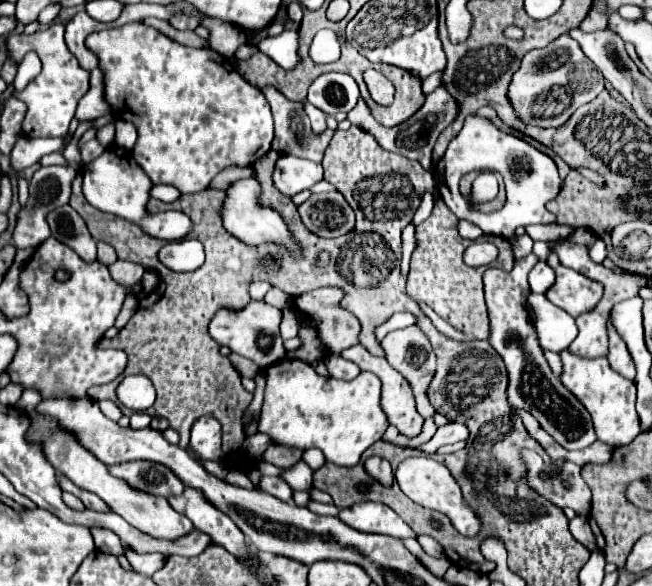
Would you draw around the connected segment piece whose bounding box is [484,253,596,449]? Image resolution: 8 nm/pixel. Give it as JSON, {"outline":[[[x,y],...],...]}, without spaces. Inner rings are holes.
{"outline":[[[532,253],[514,263],[510,273],[490,267],[484,273],[484,291],[486,307],[490,315],[490,345],[500,353],[510,375],[508,401],[524,411],[530,411],[562,447],[566,449],[584,449],[596,441],[592,419],[588,417],[586,407],[560,383],[560,377],[552,373],[544,349],[540,347],[536,327],[528,313],[528,273],[538,263],[538,257]]]}

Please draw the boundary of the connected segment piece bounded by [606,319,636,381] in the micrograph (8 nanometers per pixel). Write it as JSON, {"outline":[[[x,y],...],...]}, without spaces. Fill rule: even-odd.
{"outline":[[[608,319],[606,323],[608,327],[608,341],[610,341],[610,365],[614,371],[618,371],[620,375],[624,375],[626,379],[632,379],[636,377],[636,367],[634,367],[634,361],[628,353],[628,347],[624,343],[624,339],[620,339],[618,331],[612,327],[612,321]]]}

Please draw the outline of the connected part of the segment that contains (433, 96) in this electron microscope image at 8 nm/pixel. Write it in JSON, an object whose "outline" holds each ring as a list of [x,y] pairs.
{"outline":[[[444,85],[436,87],[426,97],[426,103],[422,105],[422,109],[418,113],[414,113],[408,121],[404,121],[402,125],[396,125],[396,127],[384,127],[384,125],[380,125],[372,117],[370,109],[368,109],[368,105],[366,105],[366,101],[362,97],[358,99],[356,107],[348,113],[348,119],[352,121],[352,125],[356,125],[356,127],[360,127],[360,129],[364,129],[368,133],[372,133],[384,149],[388,149],[392,153],[400,153],[400,155],[404,155],[408,159],[416,159],[420,163],[428,163],[428,159],[432,159],[432,149],[434,149],[434,143],[436,143],[438,135],[450,123],[454,123],[456,117],[458,117],[458,103],[456,103],[456,99],[452,99],[452,95],[448,95],[448,89]]]}

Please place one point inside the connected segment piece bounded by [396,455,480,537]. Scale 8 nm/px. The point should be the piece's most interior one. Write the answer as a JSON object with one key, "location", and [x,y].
{"location":[427,482]}

